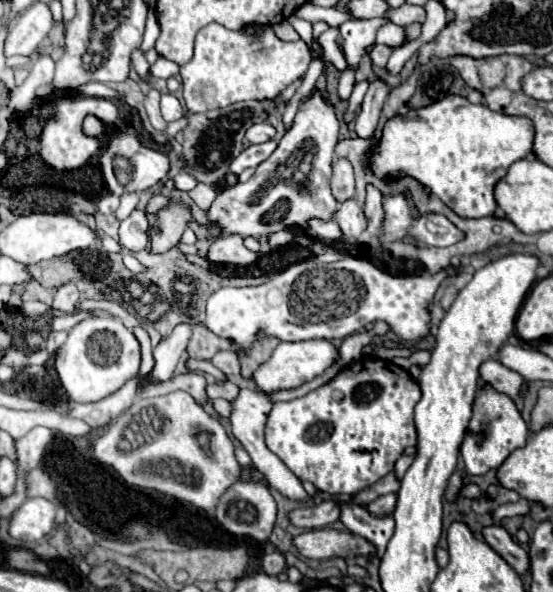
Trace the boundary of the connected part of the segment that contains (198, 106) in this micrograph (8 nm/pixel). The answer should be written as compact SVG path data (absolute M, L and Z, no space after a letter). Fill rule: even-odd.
M207 24L197 34L191 62L181 66L185 106L189 114L197 114L243 100L275 100L281 90L305 76L309 62L315 58L319 58L319 54L303 40L283 42L271 28L259 36L247 36L219 24Z

